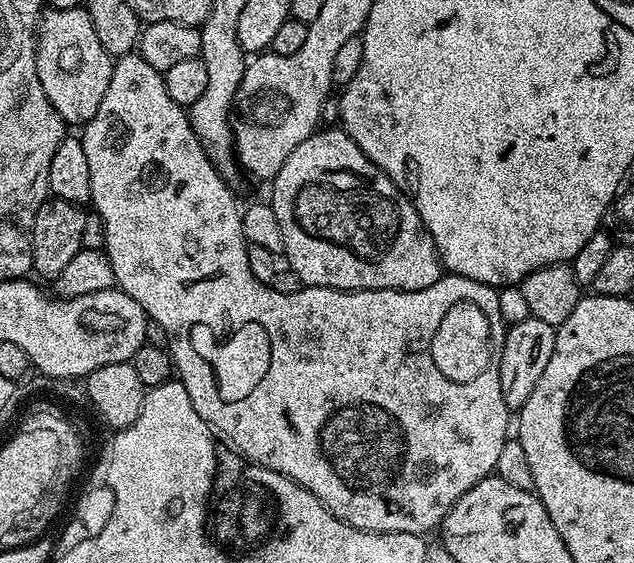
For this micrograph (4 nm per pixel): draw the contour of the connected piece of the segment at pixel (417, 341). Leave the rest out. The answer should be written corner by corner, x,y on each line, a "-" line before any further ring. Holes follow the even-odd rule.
132,52
114,61
111,82
107,93
91,118
83,126
80,142
86,151
87,166
91,169
91,208
105,227
103,251
115,270
116,287
127,293
139,306
143,306
146,317
159,326
169,339
167,351
173,357
173,367
181,385
191,398
191,406
209,427
221,432
246,456
250,465
275,470
291,482
303,486
335,518
347,522
364,532
398,532
399,534
429,534
432,528
440,529
445,515
485,476
496,469
499,453
511,436
511,409
503,402
503,390
499,386
499,362
505,345
507,325
499,314
498,289
483,282
475,282
466,276
442,275
431,286
414,292
399,290
363,290
344,292
338,288
310,288
302,286
295,294
283,294
268,284
259,282
251,274
247,262
249,245
245,242
241,225
241,208
225,185
226,177
213,165
201,146
201,140
190,125
186,109
179,107
167,93
164,75
155,70
140,53
-
465,316
477,316
477,348
465,348
-
465,360
491,360
489,364
469,364

